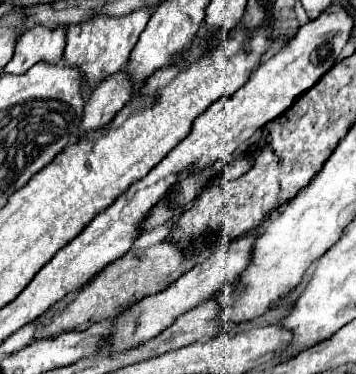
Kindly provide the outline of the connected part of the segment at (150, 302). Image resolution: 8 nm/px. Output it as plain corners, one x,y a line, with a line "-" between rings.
251,231
251,233
245,233
243,237
237,237
237,241
233,239
231,243
219,245
215,251
205,255
205,259
201,261
203,265
197,263
191,271
181,275
165,291
155,293
151,297
145,297
137,305
127,309
127,313
123,313
121,319
117,319
115,333
113,333
113,345
109,347
109,351
123,351
123,349
129,349
129,347
135,347
135,345
139,345
143,341
153,339
163,329
167,329
179,315
183,315
185,311
189,311
189,309
197,307
199,303
207,301
215,291
233,285
239,279
239,275
251,263
253,243
257,241
257,235
259,235
257,231

